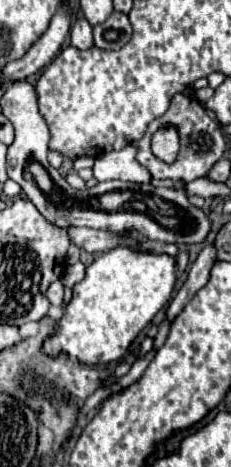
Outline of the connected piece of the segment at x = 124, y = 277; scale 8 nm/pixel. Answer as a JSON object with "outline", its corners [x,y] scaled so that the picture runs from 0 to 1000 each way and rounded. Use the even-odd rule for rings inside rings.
{"outline":[[[519,525],[407,555],[372,593],[320,610],[320,636],[277,657],[234,717],[190,730],[190,756],[286,756],[372,782],[511,773],[589,717],[736,645],[762,606],[762,550],[719,542],[589,537]]]}

